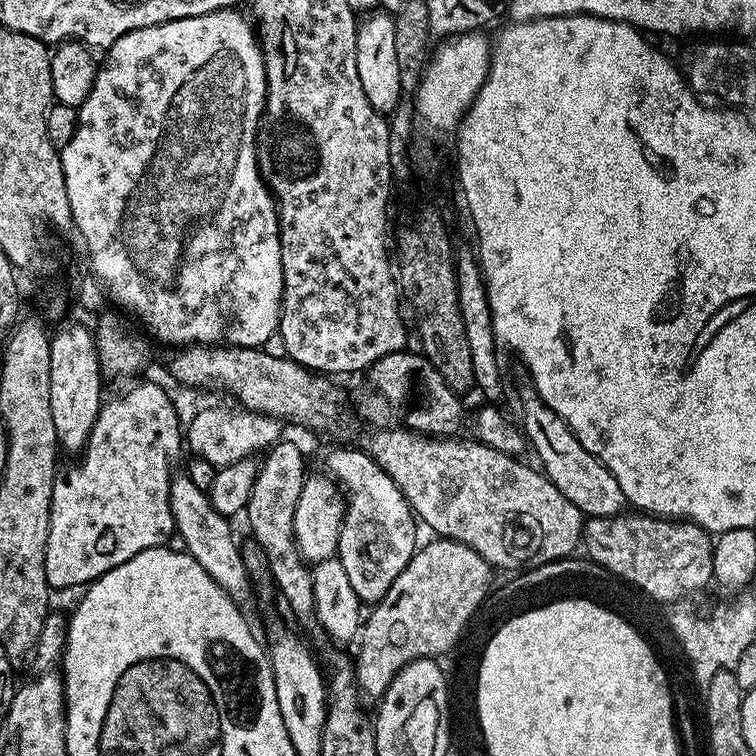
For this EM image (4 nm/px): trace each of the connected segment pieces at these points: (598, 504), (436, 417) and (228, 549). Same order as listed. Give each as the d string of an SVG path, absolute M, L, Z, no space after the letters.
M527 386L520 392L520 416L519 423L524 429L524 437L529 442L531 451L536 451L540 459L539 467L558 490L585 517L590 516L618 516L625 511L626 501L622 494L622 486L618 486L618 478L610 474L610 470L570 430L570 426L562 417L552 409L547 402L536 392L535 387Z
M410 350L394 351L372 363L366 376L369 376L369 385L382 395L390 405L397 411L402 410L404 414L403 425L411 431L421 434L432 435L437 438L456 438L466 428L466 416L464 420L464 400L454 390L446 386L442 376L436 368L430 364L428 359L420 352L410 353Z
M187 474L173 475L170 486L170 510L175 535L178 540L180 536L181 542L185 544L181 545L188 555L195 558L198 566L202 566L202 570L206 570L206 574L210 574L210 578L214 578L214 582L218 582L218 586L222 586L222 590L226 590L226 594L233 601L244 604L248 598L250 600L254 588L242 562L241 545L238 540L236 544L235 538L232 537L232 528L228 525L231 524L229 517L214 510L208 500L207 491L194 486L194 482L190 482Z

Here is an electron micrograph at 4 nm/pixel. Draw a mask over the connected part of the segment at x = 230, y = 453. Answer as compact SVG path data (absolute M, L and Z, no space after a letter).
M212 406L202 409L187 423L184 438L192 454L201 460L208 461L216 467L224 467L236 461L247 459L254 451L265 451L279 441L281 423L275 417L249 412L244 408L220 408Z

